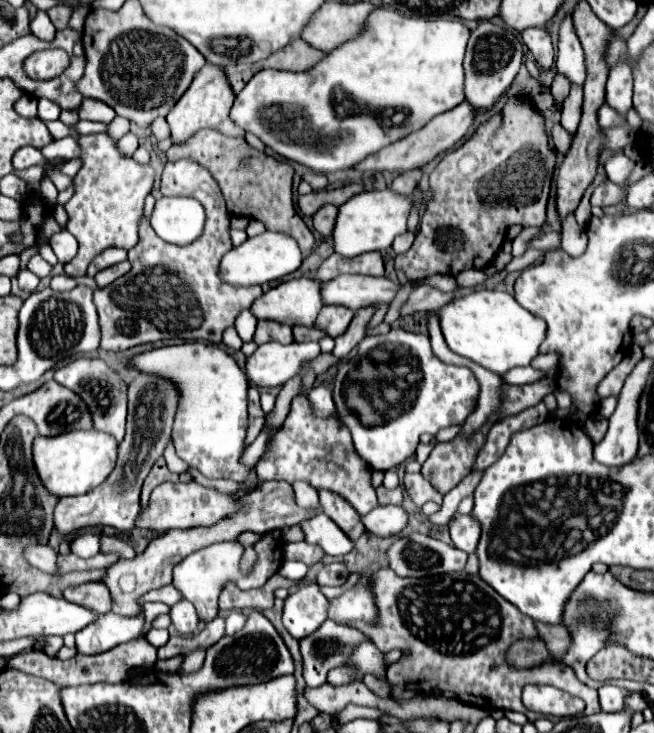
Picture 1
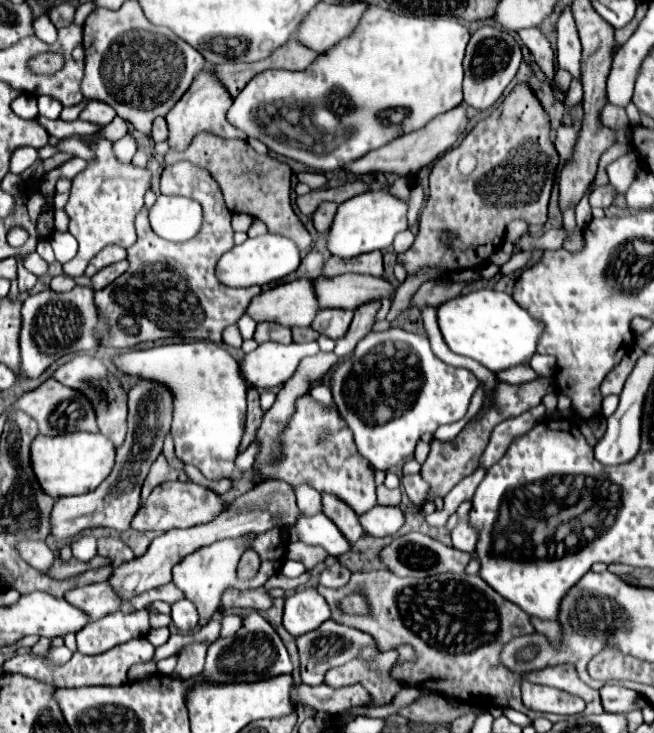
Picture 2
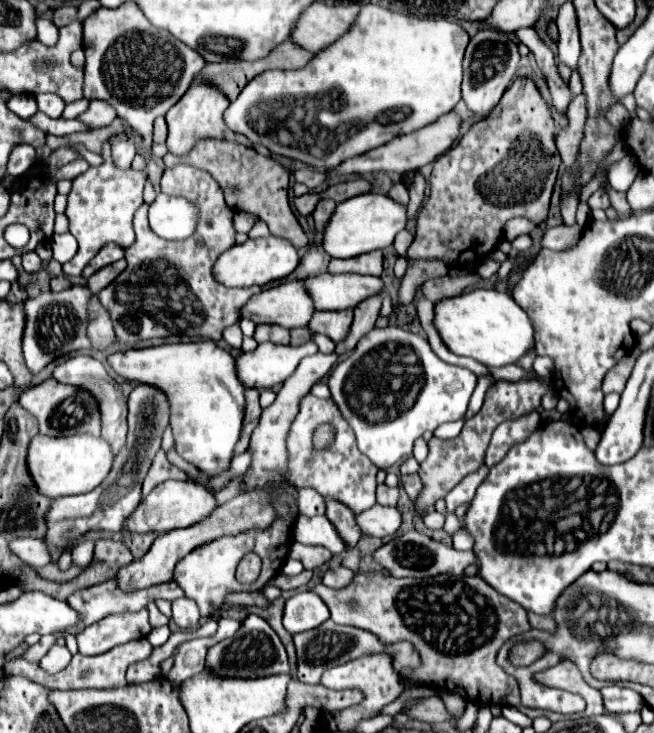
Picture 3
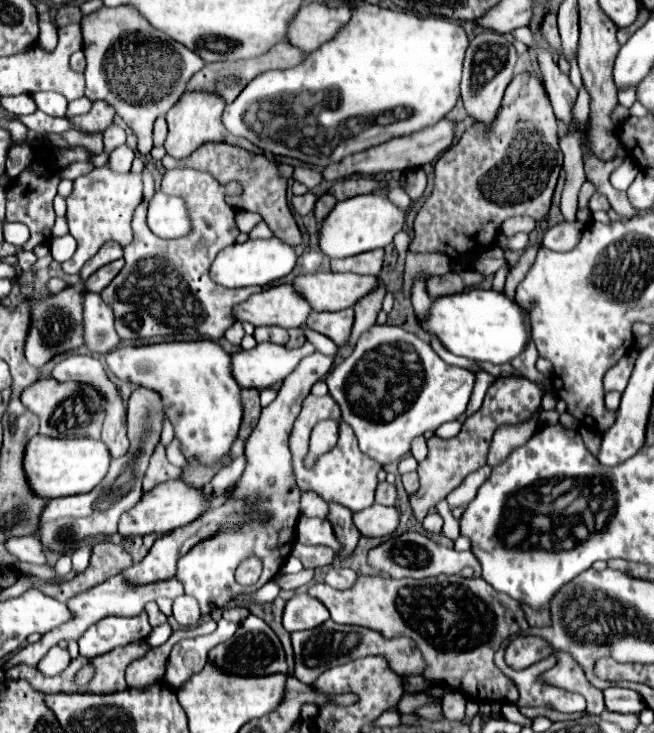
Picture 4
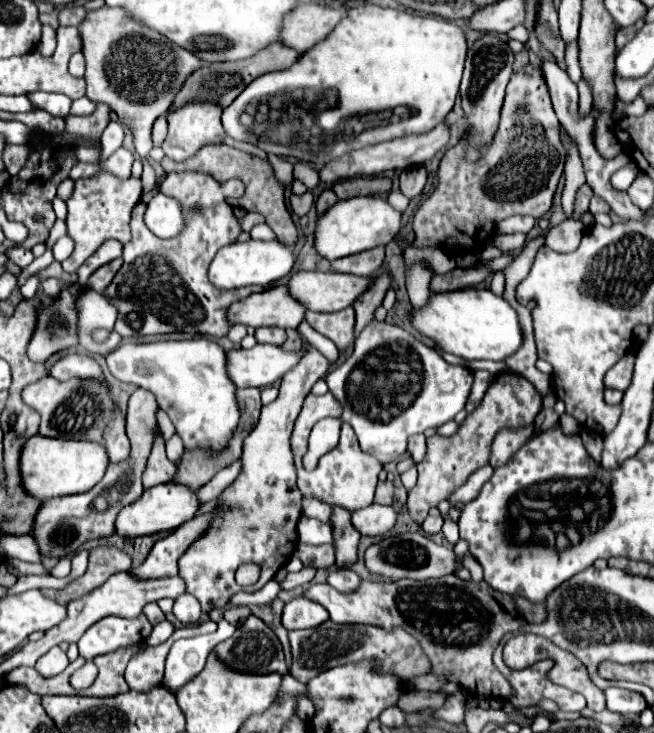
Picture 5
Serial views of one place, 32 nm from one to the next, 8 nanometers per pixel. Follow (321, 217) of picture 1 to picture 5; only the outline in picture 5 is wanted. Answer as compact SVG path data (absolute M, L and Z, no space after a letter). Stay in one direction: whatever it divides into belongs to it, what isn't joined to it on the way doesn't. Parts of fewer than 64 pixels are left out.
M324 190L322 194L320 194L320 198L316 200L316 212L318 212L318 216L322 216L330 206L334 206L338 202L338 198L336 198L336 194L332 192L332 190Z

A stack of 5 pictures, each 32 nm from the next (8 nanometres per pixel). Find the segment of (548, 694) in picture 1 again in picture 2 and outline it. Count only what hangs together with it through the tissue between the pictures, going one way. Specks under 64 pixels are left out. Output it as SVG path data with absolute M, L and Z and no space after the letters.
M524 680L522 684L522 702L530 710L552 712L552 714L580 714L584 712L584 700L578 696L566 694L550 686L536 686Z

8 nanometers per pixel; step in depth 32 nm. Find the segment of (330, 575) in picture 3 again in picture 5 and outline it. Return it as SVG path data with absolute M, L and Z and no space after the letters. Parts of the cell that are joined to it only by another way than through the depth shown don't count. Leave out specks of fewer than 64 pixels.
M334 568L334 570L330 570L326 582L330 586L334 586L336 590L348 592L348 590L356 588L356 584L360 584L360 576L350 568Z

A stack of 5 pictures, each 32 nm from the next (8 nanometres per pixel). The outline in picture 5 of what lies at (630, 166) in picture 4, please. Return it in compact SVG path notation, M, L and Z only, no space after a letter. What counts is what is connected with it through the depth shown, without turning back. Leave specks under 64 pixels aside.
M628 164L612 174L612 186L616 190L626 190L634 182L636 174L638 174L638 168L634 168L634 164Z

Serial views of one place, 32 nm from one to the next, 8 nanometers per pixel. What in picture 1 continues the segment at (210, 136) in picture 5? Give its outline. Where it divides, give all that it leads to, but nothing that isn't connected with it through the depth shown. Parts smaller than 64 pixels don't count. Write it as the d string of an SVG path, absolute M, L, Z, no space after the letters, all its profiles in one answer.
M206 64L194 76L190 88L184 92L184 96L174 104L174 108L166 116L170 130L172 130L172 140L184 142L184 140L188 140L188 136L198 132L200 128L216 128L218 132L222 132L226 136L244 136L244 130L240 126L236 126L228 116L232 104L234 104L234 90L228 84L224 68L220 68L216 64Z

